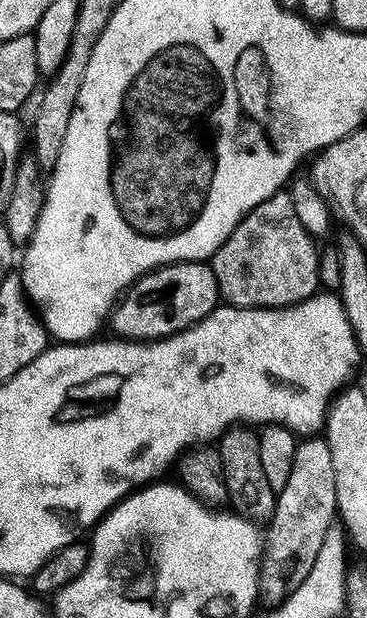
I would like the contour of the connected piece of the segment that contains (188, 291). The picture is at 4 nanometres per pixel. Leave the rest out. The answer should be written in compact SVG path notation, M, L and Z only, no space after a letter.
M203 261L179 262L153 268L129 286L129 290L120 296L119 302L111 312L112 334L123 339L148 341L162 337L172 337L176 331L192 327L199 322L202 312L192 311L188 299L193 295L197 303L218 302L217 282L213 268Z

